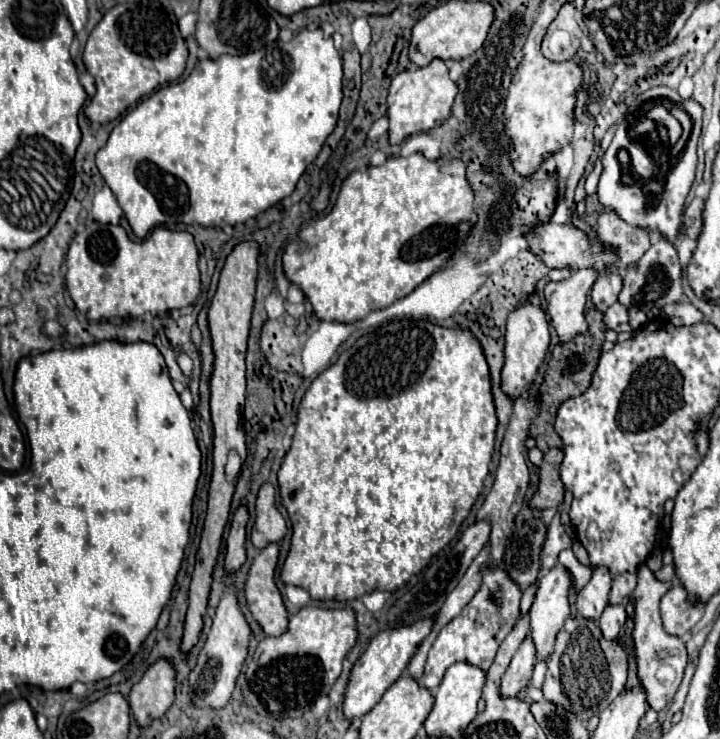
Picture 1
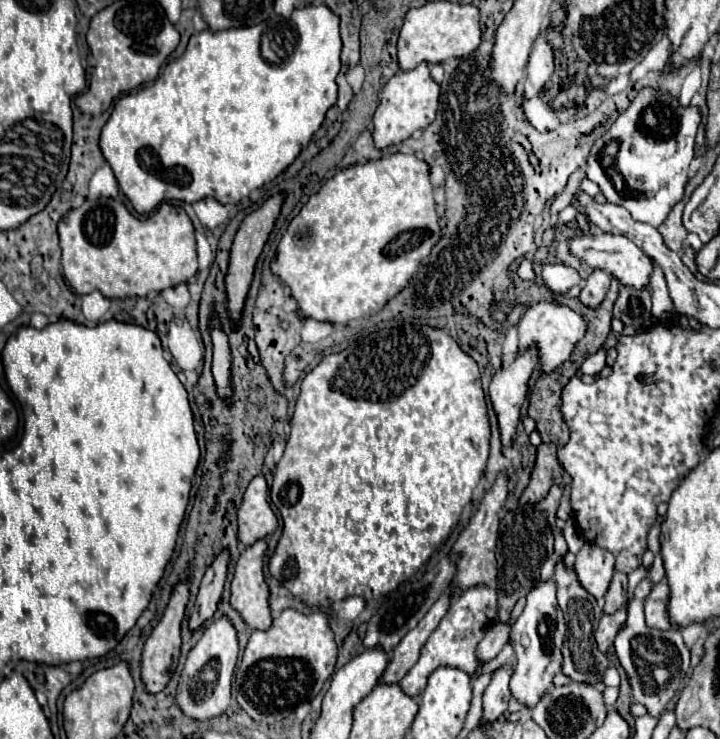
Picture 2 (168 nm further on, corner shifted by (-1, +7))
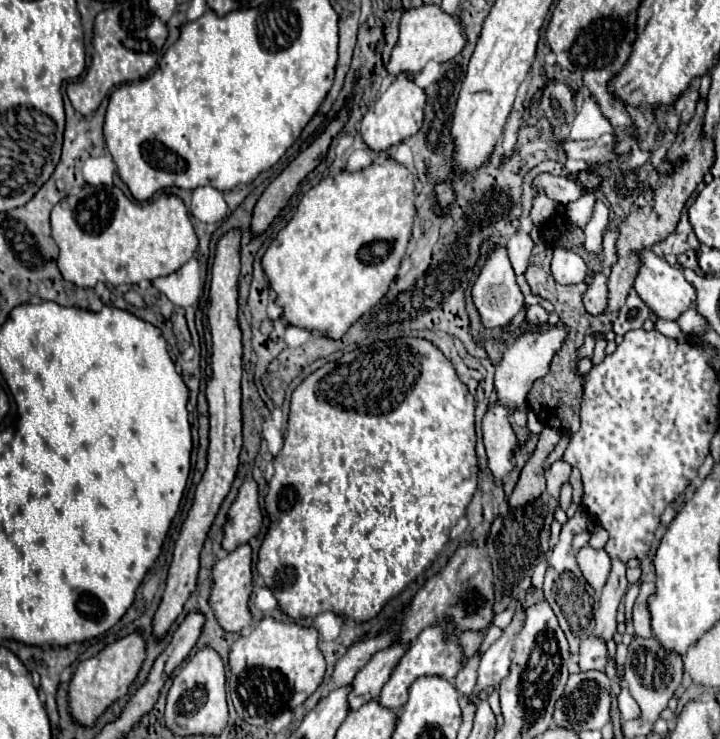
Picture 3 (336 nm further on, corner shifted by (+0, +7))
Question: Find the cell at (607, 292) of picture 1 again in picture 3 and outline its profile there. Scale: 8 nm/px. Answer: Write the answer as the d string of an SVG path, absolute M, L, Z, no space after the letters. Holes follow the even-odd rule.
M602 271L594 273L592 277L592 283L588 285L586 293L584 293L584 307L590 315L598 315L606 309L606 295L608 295L608 289L606 289L606 275Z

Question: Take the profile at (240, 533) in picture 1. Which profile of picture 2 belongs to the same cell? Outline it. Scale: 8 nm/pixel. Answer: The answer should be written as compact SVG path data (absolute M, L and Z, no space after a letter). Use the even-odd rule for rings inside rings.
M223 551L207 569L199 587L195 611L189 617L189 631L197 631L205 621L209 621L215 615L219 597L223 593L223 583L227 577L227 563L229 563L229 553Z

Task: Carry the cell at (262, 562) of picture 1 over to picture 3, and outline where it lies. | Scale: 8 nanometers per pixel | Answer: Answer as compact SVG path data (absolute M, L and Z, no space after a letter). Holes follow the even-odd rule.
M240 545L232 553L228 553L224 559L220 559L214 565L214 589L212 589L212 605L216 611L216 617L220 625L228 631L242 631L252 625L254 617L250 613L248 601L252 595L252 549L250 545Z

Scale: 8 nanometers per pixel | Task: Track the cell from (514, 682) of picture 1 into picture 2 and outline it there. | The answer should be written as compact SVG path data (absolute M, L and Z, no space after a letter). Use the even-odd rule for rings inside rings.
M499 667L493 673L493 679L483 693L483 723L493 723L507 711L511 697L509 679L511 673L507 671L507 667Z

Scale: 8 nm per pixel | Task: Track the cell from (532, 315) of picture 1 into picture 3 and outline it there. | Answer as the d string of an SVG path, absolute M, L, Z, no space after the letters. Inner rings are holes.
M498 403L488 407L482 421L482 431L484 431L488 467L494 479L502 481L512 471L512 457L518 445L510 423L510 409Z

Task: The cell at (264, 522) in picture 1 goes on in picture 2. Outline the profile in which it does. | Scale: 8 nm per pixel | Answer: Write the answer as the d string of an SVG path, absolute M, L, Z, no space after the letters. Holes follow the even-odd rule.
M263 475L253 477L247 485L237 511L237 527L237 539L243 545L253 545L275 531L277 519L267 503L267 481Z

